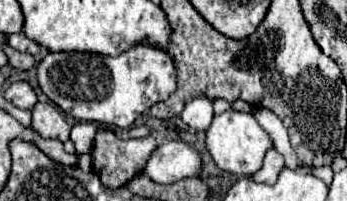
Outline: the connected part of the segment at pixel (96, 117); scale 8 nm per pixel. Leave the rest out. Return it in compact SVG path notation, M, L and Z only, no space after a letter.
M137 42L119 56L49 52L37 64L37 80L43 94L75 120L129 128L139 114L151 110L153 104L167 100L177 90L177 68L163 48Z

